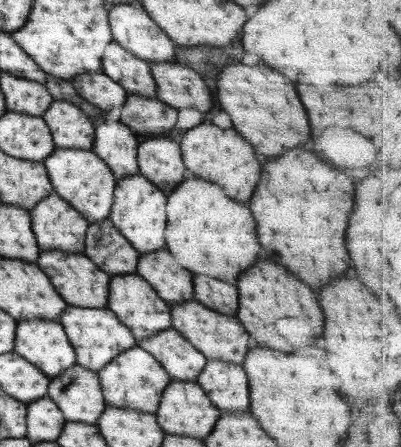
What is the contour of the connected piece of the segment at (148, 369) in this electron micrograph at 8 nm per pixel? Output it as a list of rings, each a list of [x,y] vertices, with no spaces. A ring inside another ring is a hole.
[[[137,346],[120,352],[96,373],[106,406],[138,410],[145,414],[156,413],[162,392],[171,381],[157,359]]]

